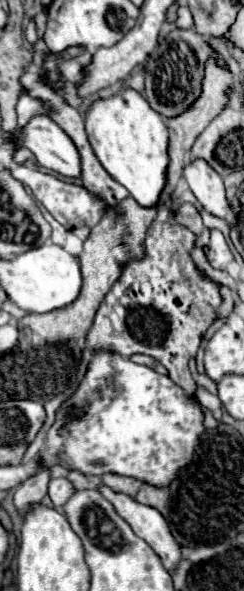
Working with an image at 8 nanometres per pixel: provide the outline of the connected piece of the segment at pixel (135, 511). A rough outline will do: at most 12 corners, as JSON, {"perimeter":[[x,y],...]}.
{"perimeter":[[106,485],[98,491],[142,537],[168,571],[180,545],[164,515]]}

